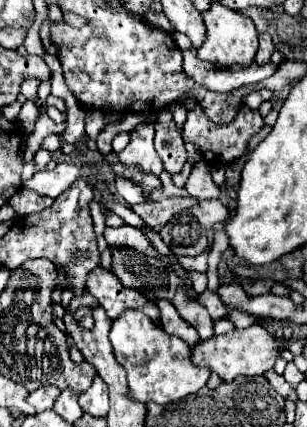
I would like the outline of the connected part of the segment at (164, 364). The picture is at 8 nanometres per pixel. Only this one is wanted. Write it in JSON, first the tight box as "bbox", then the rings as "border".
{"bbox":[109,311,209,403],"border":[[[125,311],[119,319],[113,321],[109,331],[109,341],[113,345],[115,359],[125,367],[129,381],[129,395],[141,403],[171,403],[189,393],[199,391],[209,373],[205,367],[195,367],[191,363],[191,347],[181,339],[175,339],[163,331],[163,327],[155,327],[151,319],[147,319],[141,311]]]}

